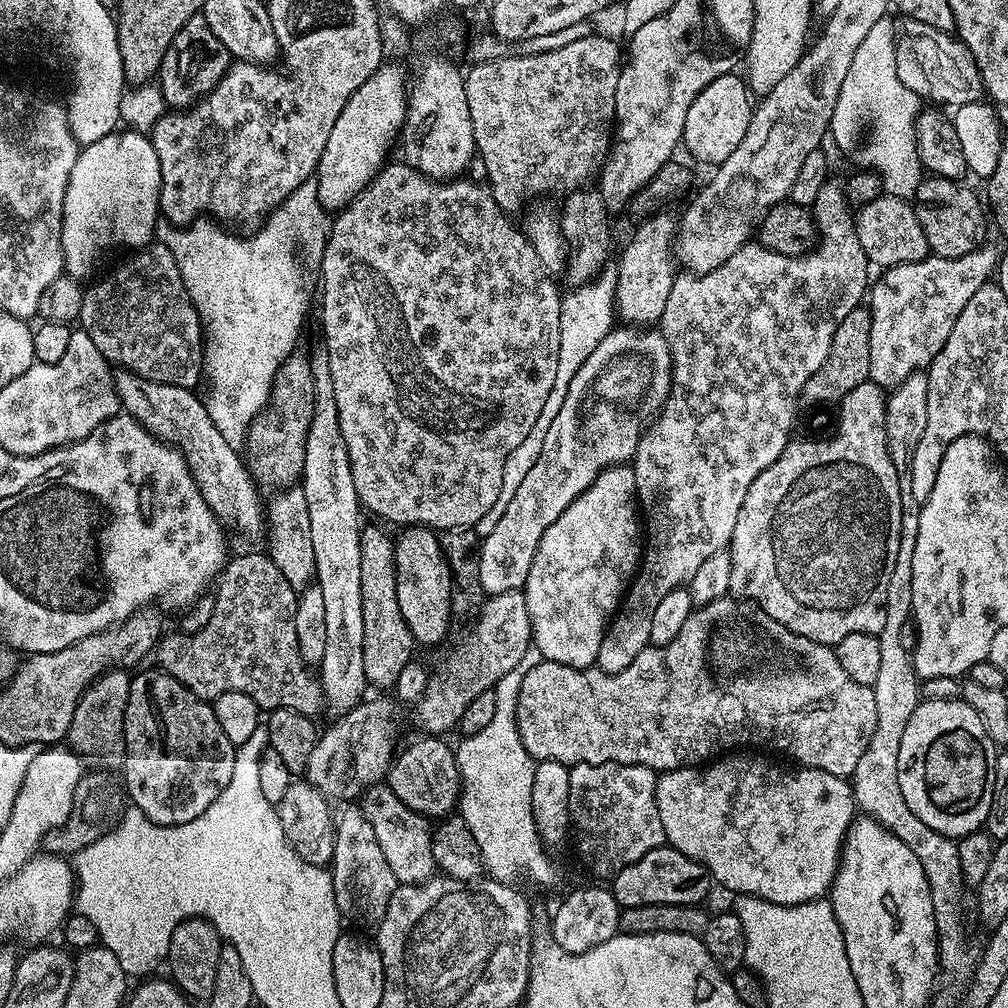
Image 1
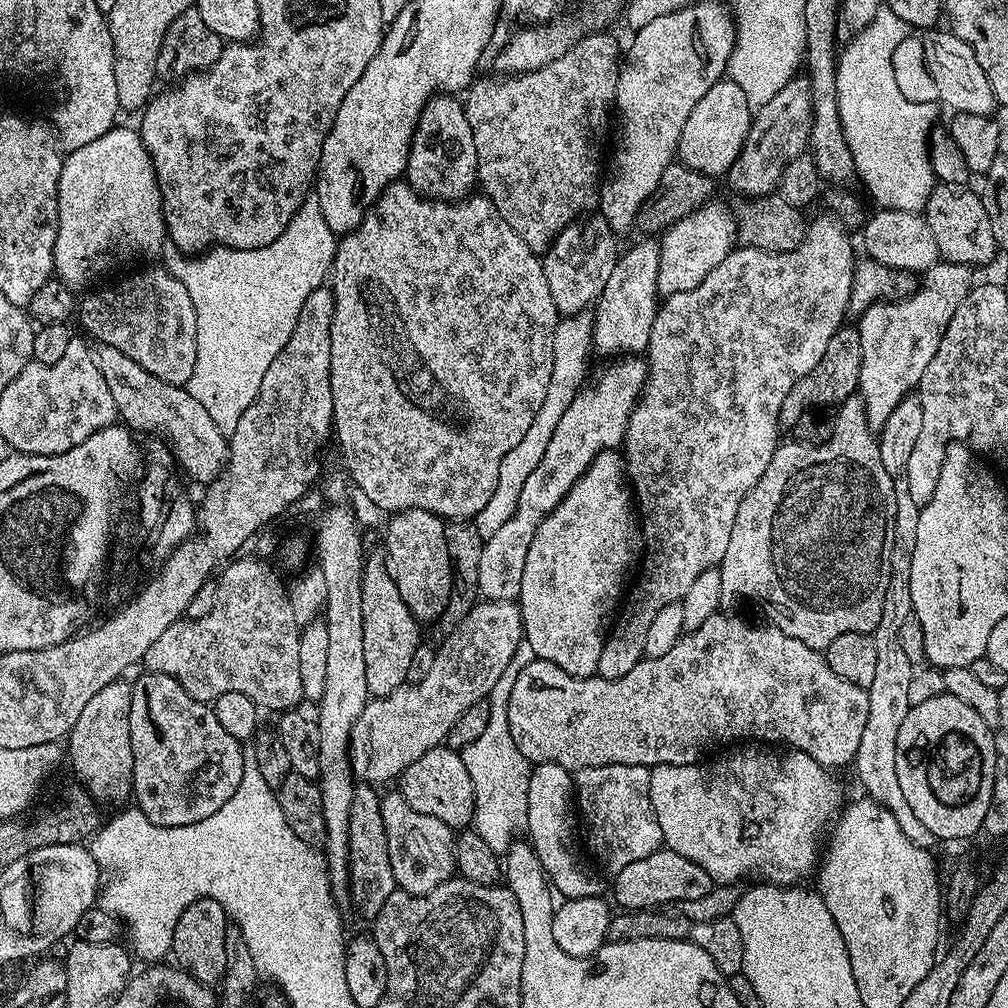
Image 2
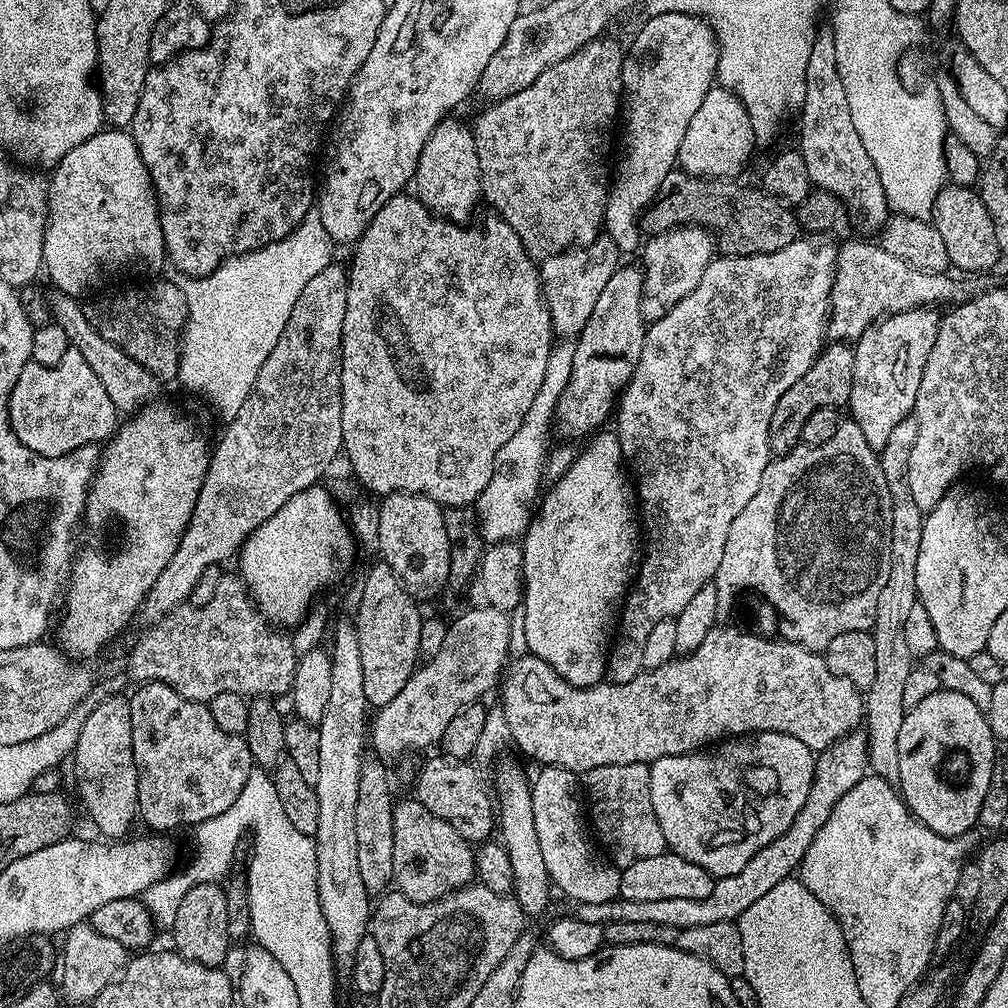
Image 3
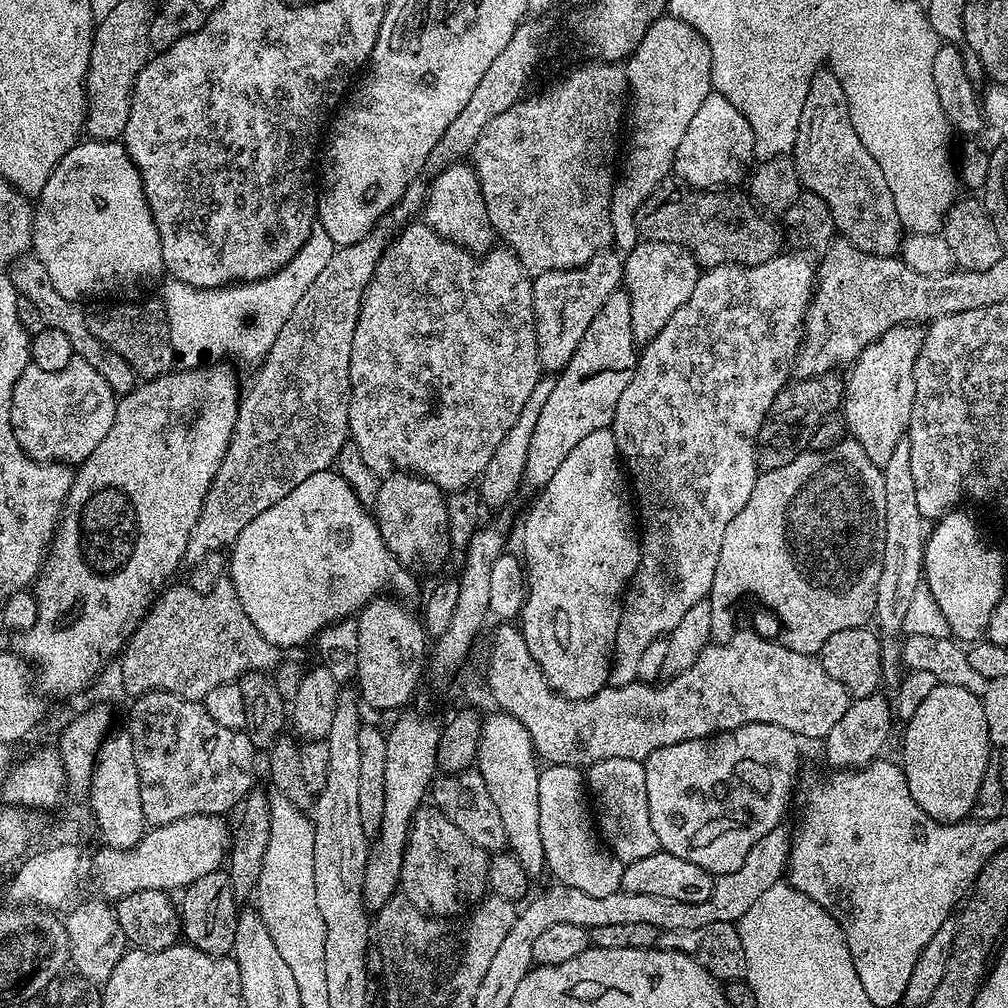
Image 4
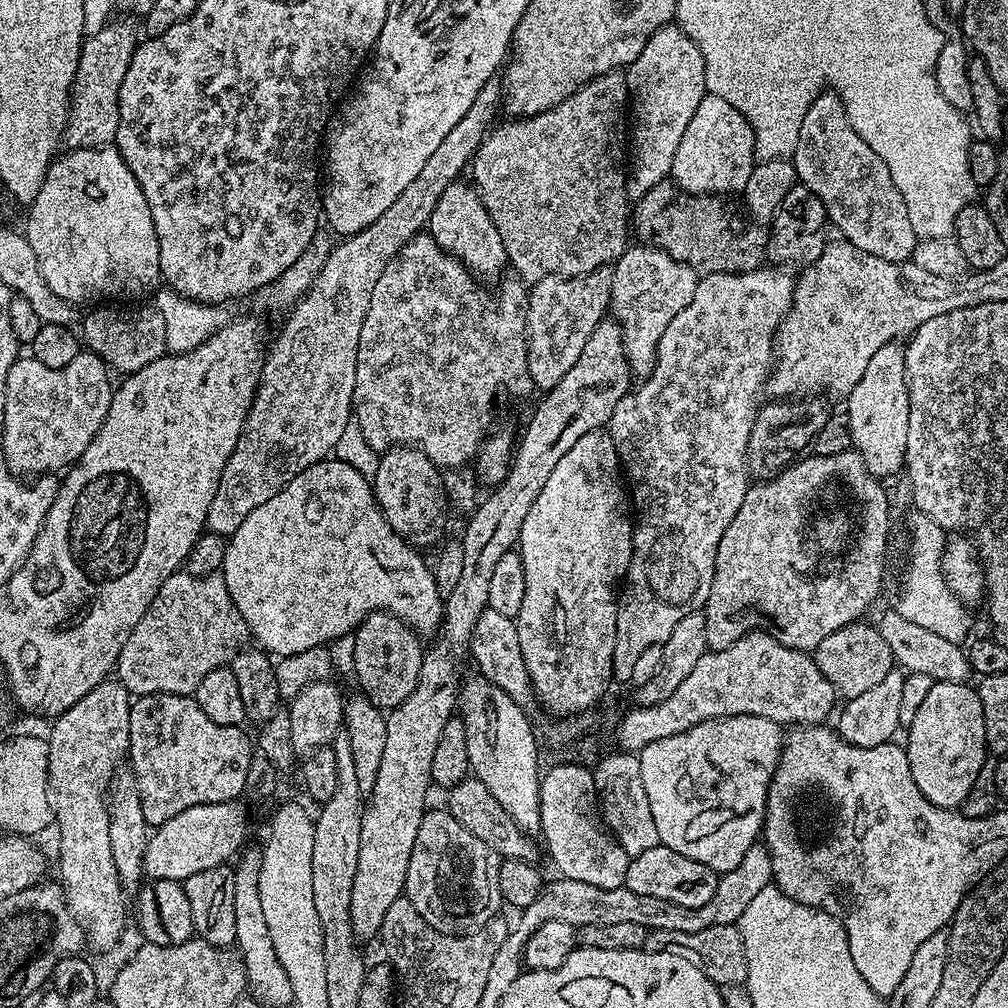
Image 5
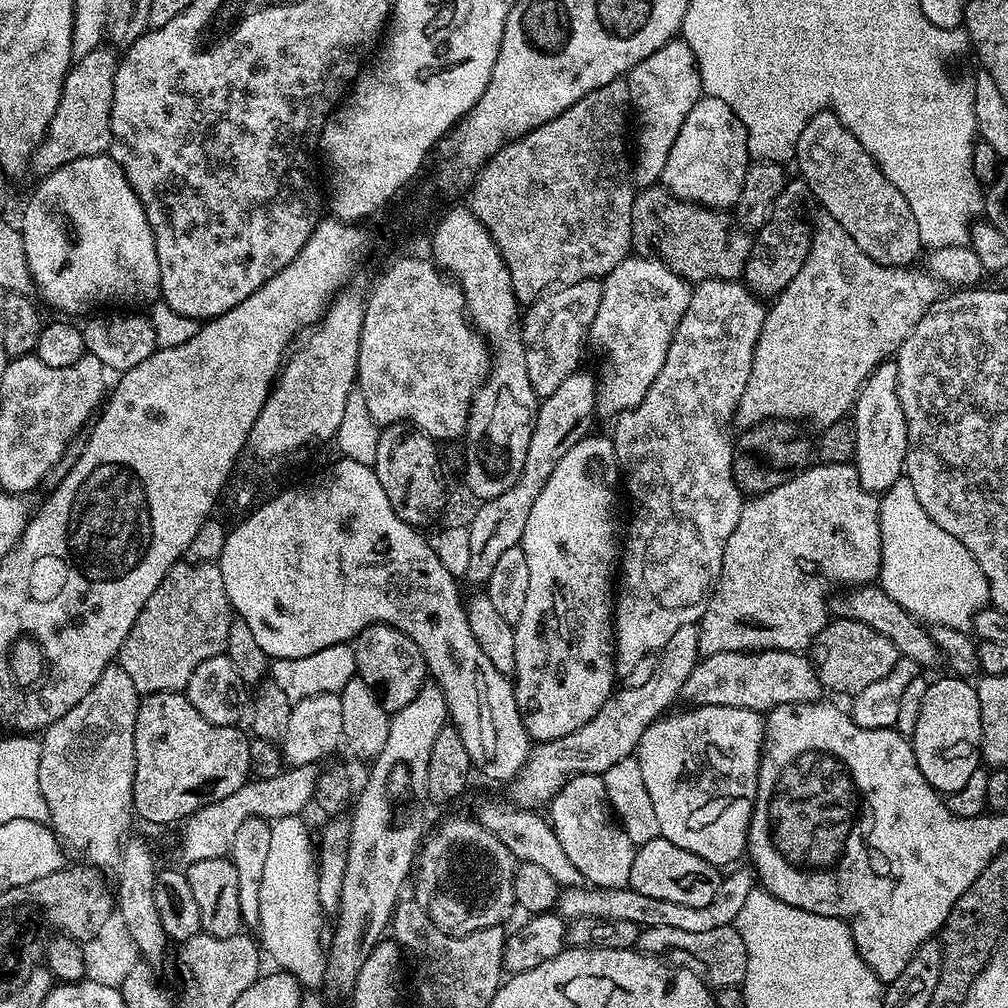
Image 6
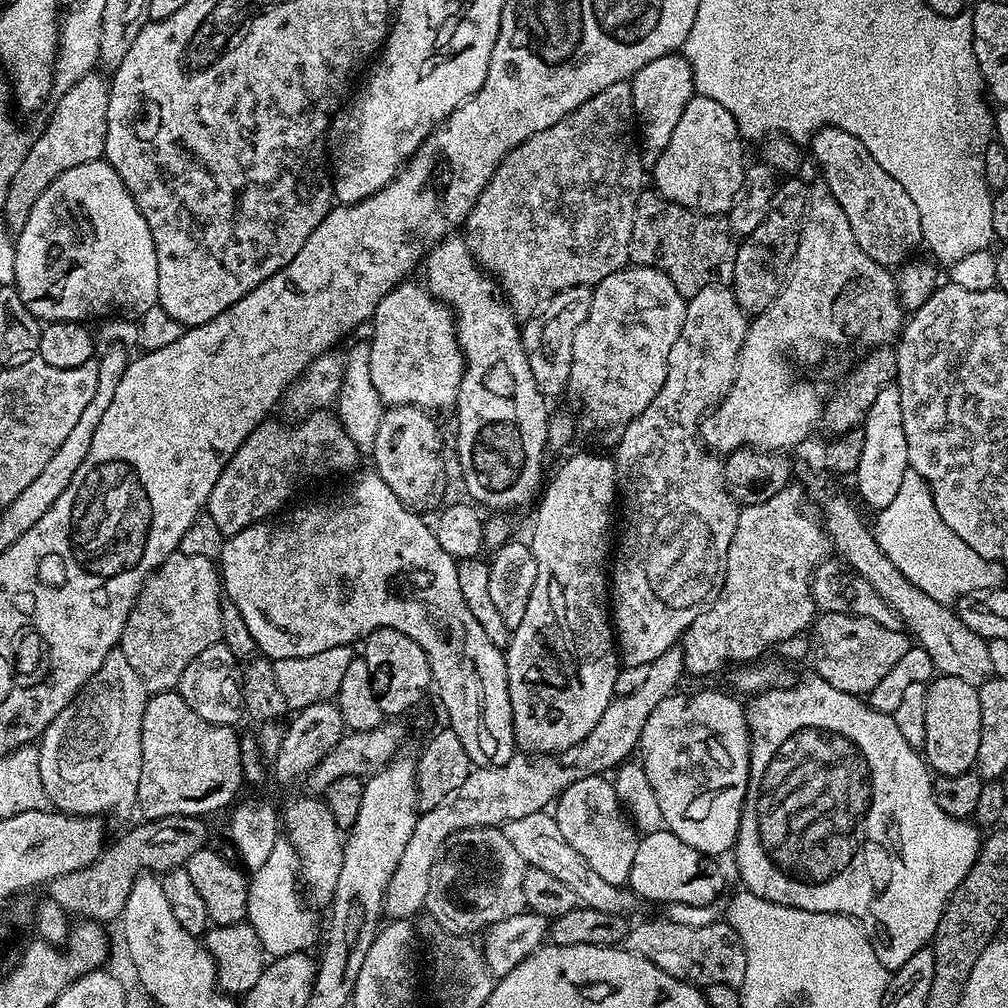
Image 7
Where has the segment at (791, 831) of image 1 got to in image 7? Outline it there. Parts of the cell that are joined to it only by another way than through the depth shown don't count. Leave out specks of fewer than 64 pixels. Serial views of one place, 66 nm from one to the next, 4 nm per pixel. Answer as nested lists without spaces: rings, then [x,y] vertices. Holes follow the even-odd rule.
[[[712,688],[696,692],[693,696],[680,695],[662,698],[662,702],[654,706],[642,730],[638,756],[646,770],[646,778],[650,778],[650,787],[658,798],[664,828],[678,834],[686,846],[694,846],[694,850],[703,856],[720,858],[723,852],[731,853],[736,847],[736,835],[748,789],[752,749],[752,743],[748,740],[748,714],[745,705],[735,700],[735,695],[727,696]]]

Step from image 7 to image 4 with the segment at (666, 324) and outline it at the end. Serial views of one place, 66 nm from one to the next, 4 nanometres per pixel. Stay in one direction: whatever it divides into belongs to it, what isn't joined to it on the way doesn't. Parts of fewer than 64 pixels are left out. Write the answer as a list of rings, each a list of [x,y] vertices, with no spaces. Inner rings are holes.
[[[641,239],[623,257],[623,291],[630,298],[630,322],[632,333],[638,342],[647,342],[660,333],[662,326],[670,322],[674,310],[682,306],[694,294],[694,286],[701,274],[701,267],[687,250],[670,242]]]

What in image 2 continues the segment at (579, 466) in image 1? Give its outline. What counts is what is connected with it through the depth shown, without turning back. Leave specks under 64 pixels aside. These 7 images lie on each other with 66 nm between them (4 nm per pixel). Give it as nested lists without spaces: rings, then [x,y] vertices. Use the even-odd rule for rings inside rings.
[[[629,354],[605,364],[608,365],[597,374],[596,381],[593,384],[592,381],[585,383],[573,401],[566,406],[565,413],[550,437],[545,454],[539,459],[535,470],[530,473],[526,484],[522,486],[516,513],[499,527],[492,538],[485,540],[482,559],[478,561],[478,586],[483,599],[515,601],[519,597],[522,590],[522,570],[526,570],[526,554],[530,554],[530,542],[534,542],[534,534],[538,530],[542,514],[556,509],[558,502],[562,502],[562,498],[574,486],[574,482],[582,478],[582,474],[598,454],[619,449],[623,445],[630,414],[644,391],[644,383],[648,380],[648,362],[643,355]]]

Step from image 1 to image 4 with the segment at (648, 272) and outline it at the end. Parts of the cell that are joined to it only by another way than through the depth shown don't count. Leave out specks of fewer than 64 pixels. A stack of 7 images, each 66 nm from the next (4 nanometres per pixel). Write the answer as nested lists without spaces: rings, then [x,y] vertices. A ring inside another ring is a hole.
[[[623,290],[612,292],[602,302],[602,310],[594,314],[594,322],[590,322],[586,334],[582,334],[582,342],[578,342],[578,350],[574,350],[574,358],[562,369],[554,379],[554,390],[550,390],[550,398],[542,407],[542,414],[535,423],[534,435],[530,439],[529,453],[526,455],[526,468],[523,478],[525,485],[539,490],[554,478],[554,470],[562,466],[562,458],[586,438],[586,434],[594,434],[594,430],[611,428],[614,410],[618,406],[618,398],[622,398],[622,390],[630,386],[630,378],[634,378],[638,359],[638,341],[632,333],[630,322],[630,298]]]

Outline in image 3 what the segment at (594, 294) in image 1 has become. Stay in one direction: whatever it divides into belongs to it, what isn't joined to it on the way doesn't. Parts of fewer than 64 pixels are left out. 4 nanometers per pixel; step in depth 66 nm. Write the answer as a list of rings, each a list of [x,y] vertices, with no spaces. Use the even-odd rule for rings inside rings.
[[[572,342],[553,343],[552,353],[546,362],[546,375],[542,378],[542,387],[538,390],[537,397],[533,399],[522,424],[518,426],[517,433],[494,456],[494,474],[474,505],[481,539],[485,543],[513,541],[521,537],[531,523],[542,490],[540,482],[544,480],[544,461],[548,453],[546,440],[555,421],[558,398],[562,398],[562,390],[566,390],[570,374],[574,370],[575,350],[576,345]]]

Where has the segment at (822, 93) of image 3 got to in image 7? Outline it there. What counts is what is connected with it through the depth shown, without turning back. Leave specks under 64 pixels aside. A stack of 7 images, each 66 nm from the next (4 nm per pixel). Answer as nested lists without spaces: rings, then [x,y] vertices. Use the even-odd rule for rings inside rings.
[[[831,126],[819,128],[817,132],[812,133],[811,144],[812,156],[820,163],[820,172],[824,175],[821,176],[823,183],[828,185],[828,192],[836,199],[838,206],[842,206],[850,222],[850,230],[854,230],[854,238],[858,238],[858,246],[862,246],[862,250],[866,250],[866,254],[870,254],[874,262],[885,266],[903,265],[912,256],[911,252],[922,244],[918,206],[910,202],[910,194],[906,194],[901,184],[894,182],[894,178],[890,178],[890,174],[886,174],[886,170],[882,170],[882,166],[874,162],[874,154],[870,154],[870,150],[866,150],[866,146],[862,146],[862,142],[854,138],[854,134],[846,134],[846,130]]]

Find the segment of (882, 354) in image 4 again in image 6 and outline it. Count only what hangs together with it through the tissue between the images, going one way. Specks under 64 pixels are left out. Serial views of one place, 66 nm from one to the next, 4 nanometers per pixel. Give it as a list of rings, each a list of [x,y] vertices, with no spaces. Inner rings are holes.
[[[889,358],[868,375],[868,382],[860,389],[854,405],[856,426],[856,473],[866,490],[877,494],[887,492],[894,482],[901,479],[904,459],[908,453],[908,427],[902,402],[898,398],[898,366]]]

